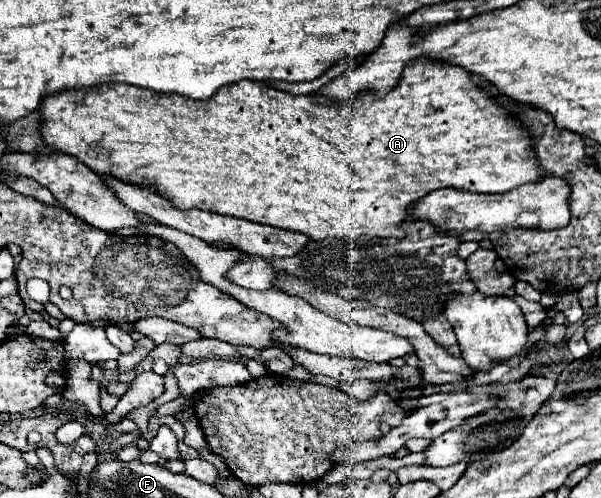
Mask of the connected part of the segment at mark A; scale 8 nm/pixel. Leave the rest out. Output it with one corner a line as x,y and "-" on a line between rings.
426,56
410,60
404,66
404,72
400,76
400,82
384,96
378,96
376,92
358,92
358,96
352,102
334,102
326,100
322,94
302,94
294,96
284,90
276,90
268,84
254,84
250,80
230,84
222,88
222,92
216,92
210,100
186,100
186,96
176,96
176,94
158,94
150,92
138,86
130,84
120,84
120,82
110,82
110,84
100,84
100,86
90,86
90,88
72,88
72,90
62,90
56,94
48,94
42,98
42,104
38,108
42,120
40,120
40,134
42,140
58,152
72,154
80,158
88,168
102,176
112,176
118,180
124,180
126,184
136,184
148,190
158,192
164,196
174,208
180,210
208,210
224,216
236,216
244,218
250,222
260,222
292,232
306,234
308,238
314,240
324,240
324,238
342,238
342,240
356,240
358,236
368,234
370,237
377,238
403,238
405,232
402,222
406,220
406,208
422,198
424,194
436,190
436,188
462,188
470,192
482,192
482,194
502,194
506,190
512,190
520,184
526,182
538,182
544,178
544,174
538,170
538,162
532,152
530,136
526,134
524,128
516,126
512,120
510,112
506,112
494,98
490,98
482,88
476,86
472,76
450,62
442,60
432,60

